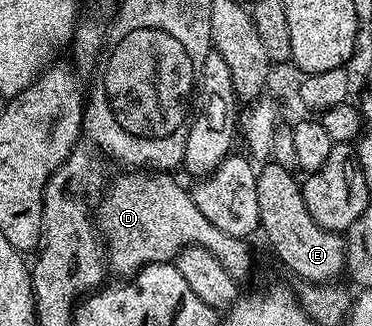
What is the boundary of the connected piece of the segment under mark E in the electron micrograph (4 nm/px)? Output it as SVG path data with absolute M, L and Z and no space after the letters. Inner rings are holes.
M265 163L257 169L260 232L265 233L274 255L295 276L302 277L302 282L311 285L336 282L340 278L337 276L346 272L345 238L340 233L321 229L319 223L311 219L311 211L307 211L307 203L303 203L301 181L293 176L294 170L276 163Z

